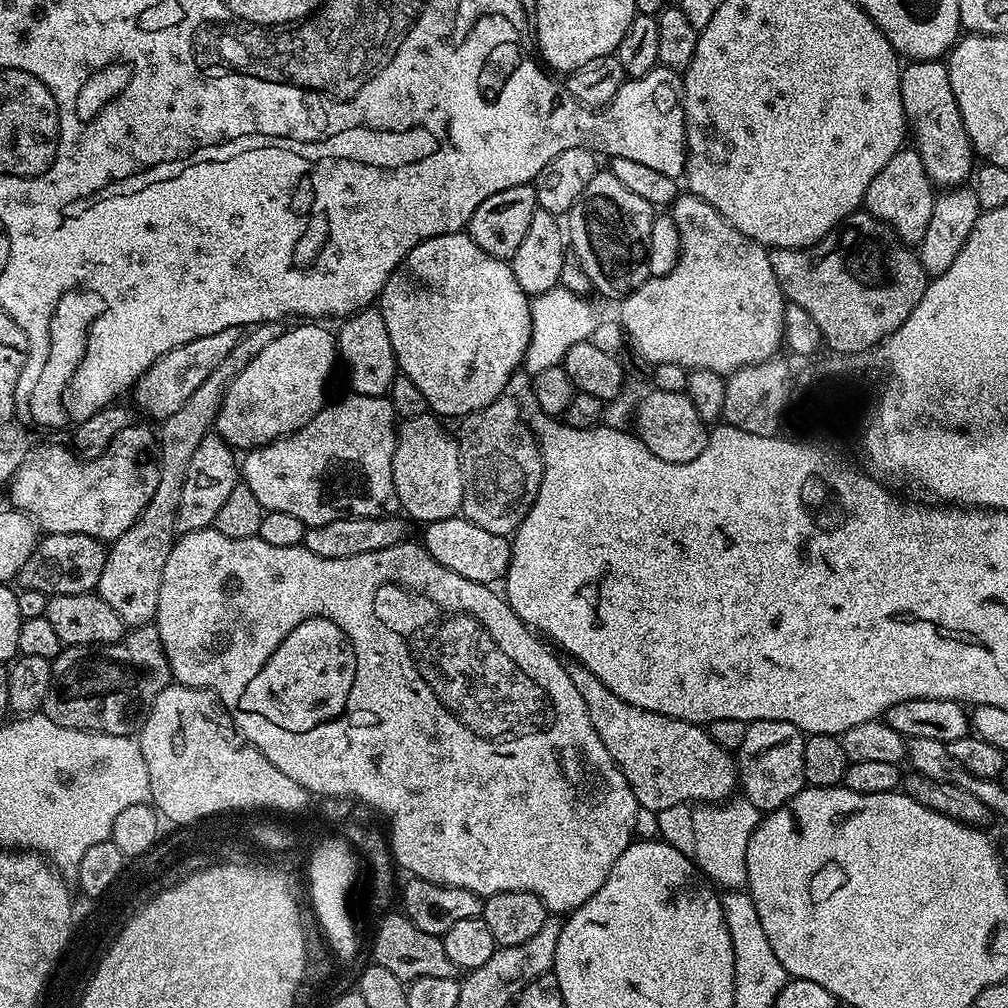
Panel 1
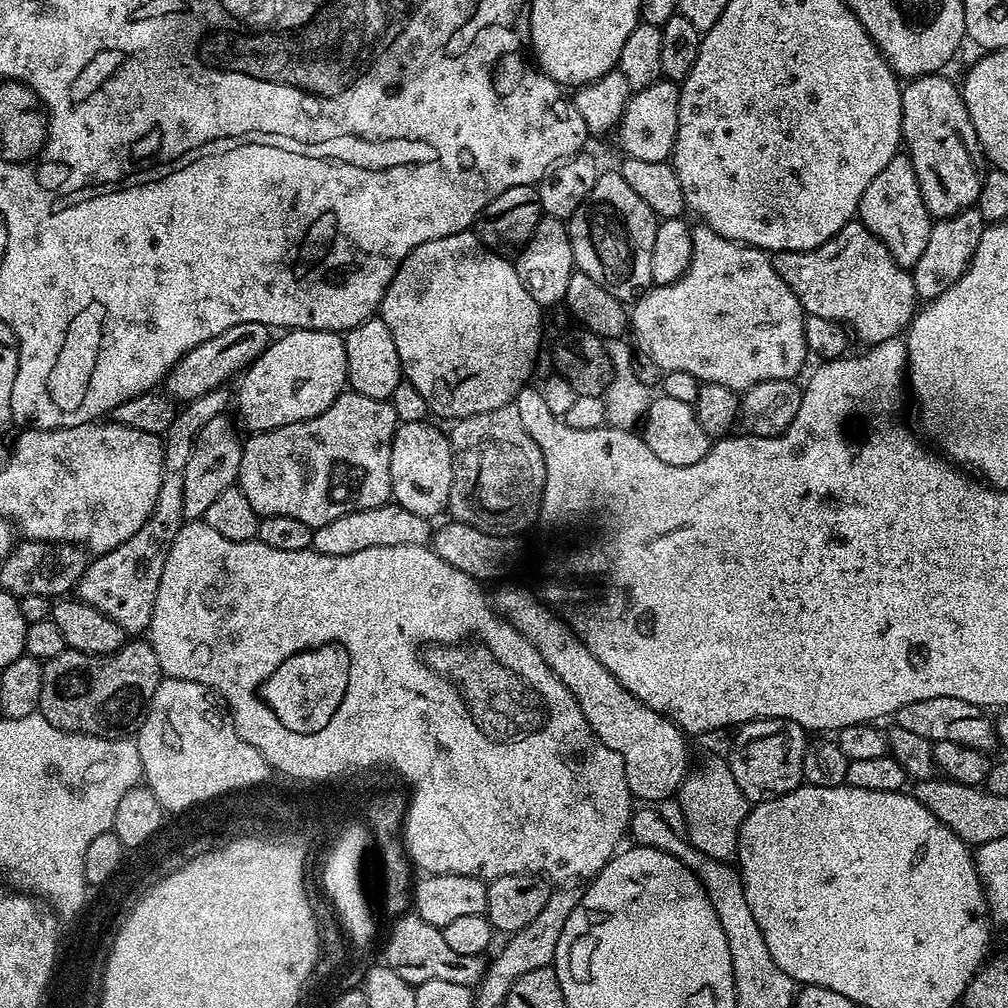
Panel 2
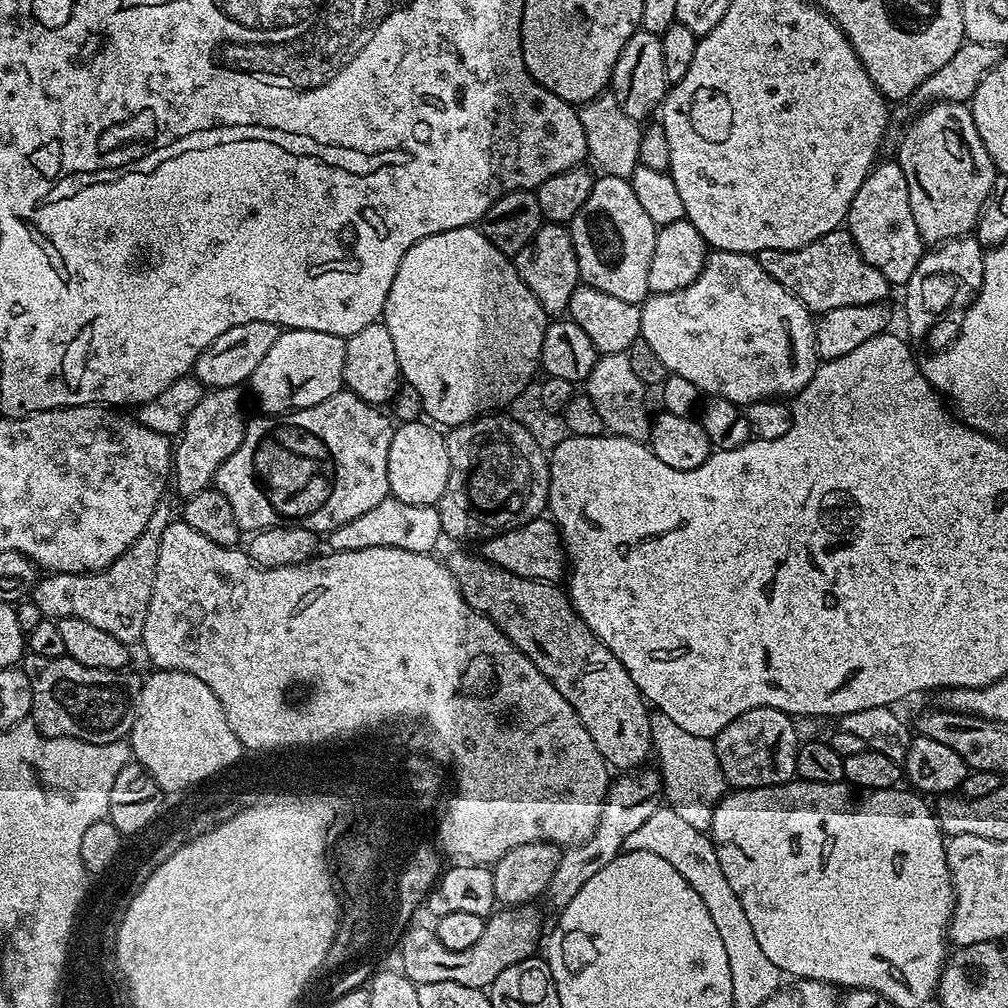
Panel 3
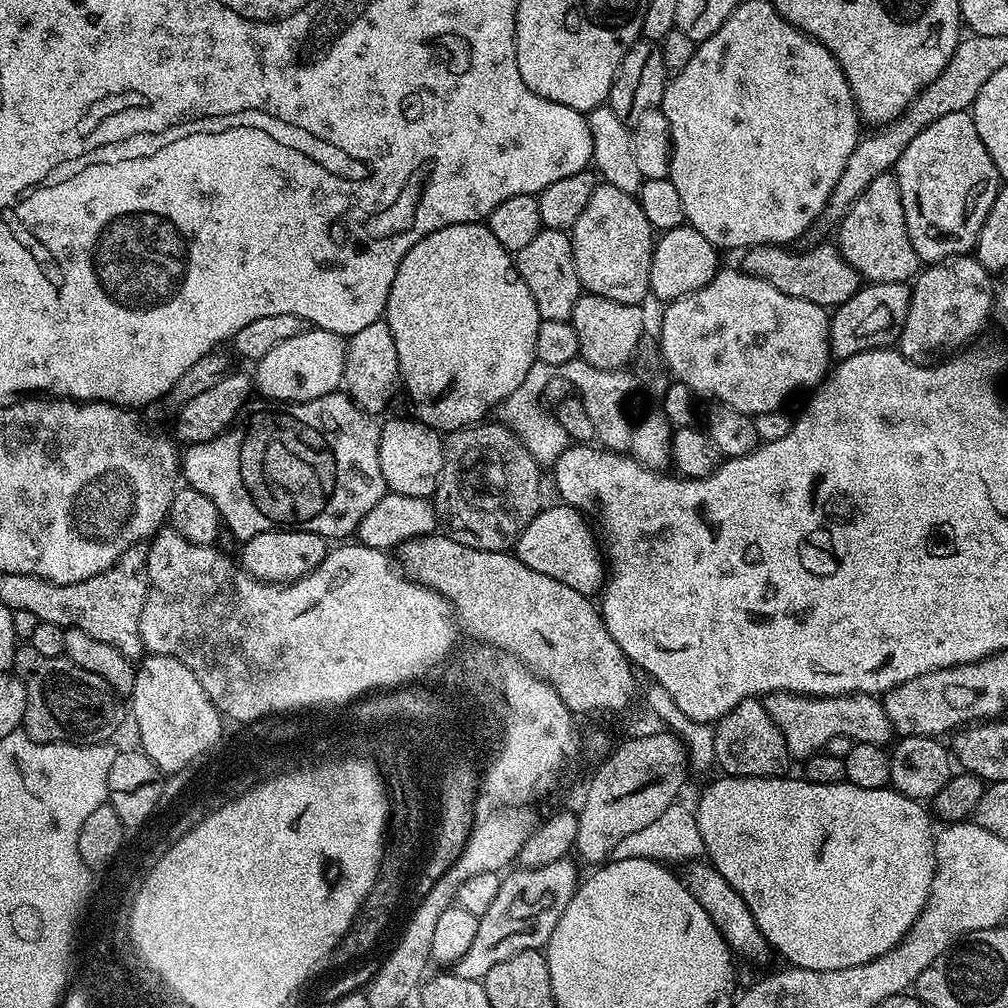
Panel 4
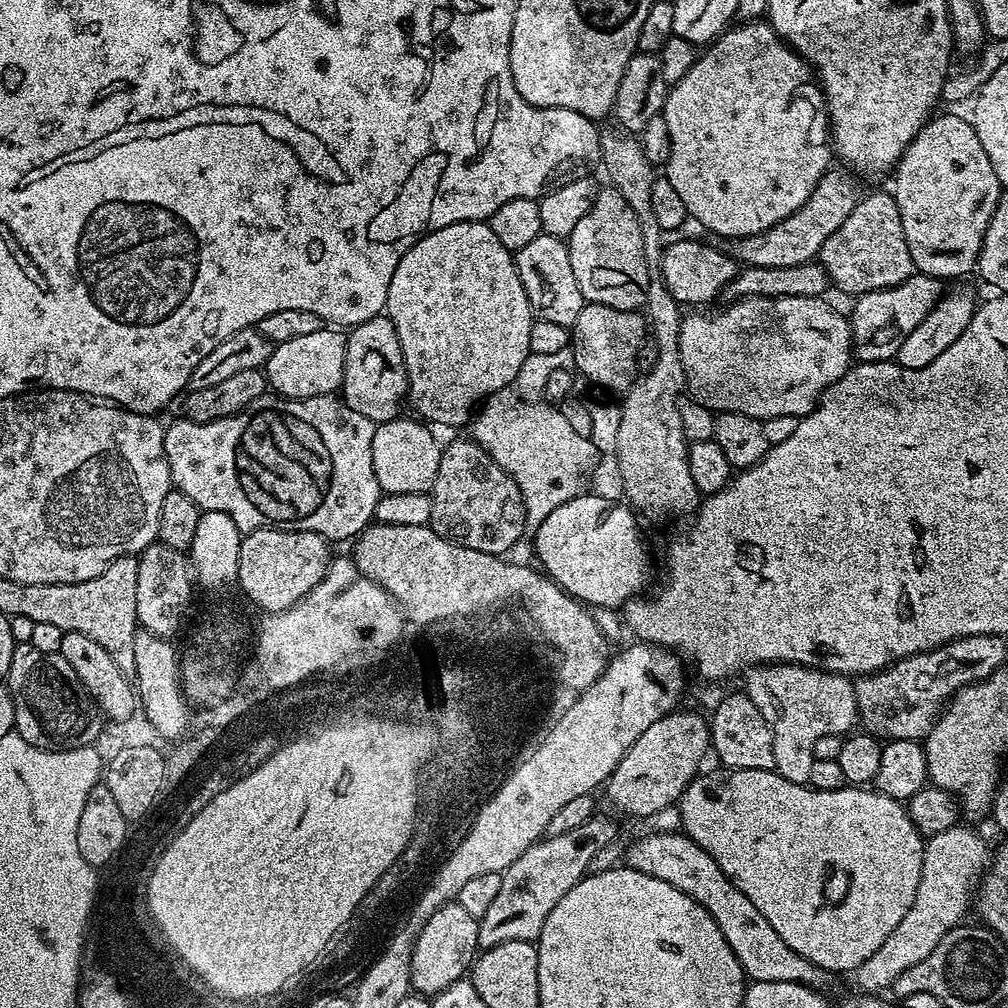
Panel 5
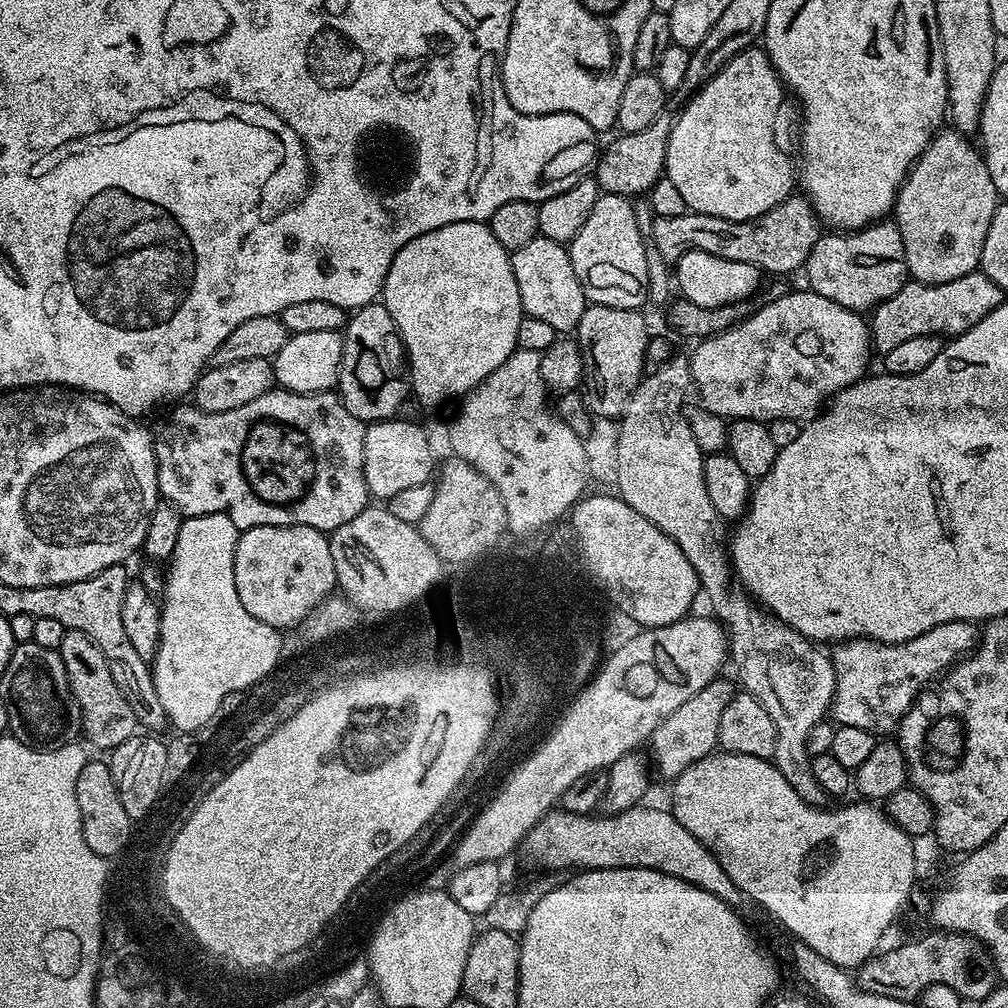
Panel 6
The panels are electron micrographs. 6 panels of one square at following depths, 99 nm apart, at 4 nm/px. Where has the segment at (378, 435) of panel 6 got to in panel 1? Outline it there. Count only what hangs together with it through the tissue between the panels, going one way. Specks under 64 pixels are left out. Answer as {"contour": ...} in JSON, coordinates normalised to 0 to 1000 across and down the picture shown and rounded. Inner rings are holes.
{"contour":[[[422,411],[410,417],[401,417],[396,422],[391,446],[391,458],[389,469],[391,470],[391,486],[393,495],[398,505],[402,504],[413,516],[428,518],[441,516],[453,511],[457,507],[456,499],[460,489],[460,471],[456,461],[456,441],[453,434],[448,433],[437,421],[438,418],[432,412]]]}

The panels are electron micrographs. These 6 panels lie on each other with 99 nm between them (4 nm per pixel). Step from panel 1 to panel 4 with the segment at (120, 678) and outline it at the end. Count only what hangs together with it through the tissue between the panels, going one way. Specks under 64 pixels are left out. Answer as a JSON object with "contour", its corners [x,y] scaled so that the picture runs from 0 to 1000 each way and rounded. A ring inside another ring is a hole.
{"contour":[[[30,637],[19,640],[12,658],[14,670],[26,683],[22,725],[39,738],[101,738],[115,726],[115,687],[95,667],[81,665],[66,651],[46,653]]]}

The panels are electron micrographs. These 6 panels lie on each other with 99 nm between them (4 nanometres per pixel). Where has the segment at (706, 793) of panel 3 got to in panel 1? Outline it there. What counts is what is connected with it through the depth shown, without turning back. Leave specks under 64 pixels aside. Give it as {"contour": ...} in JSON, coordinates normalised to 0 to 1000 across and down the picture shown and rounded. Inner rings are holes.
{"contour":[[[726,792],[721,796],[691,797],[687,802],[687,808],[689,828],[687,849],[690,860],[715,882],[737,882],[742,876],[740,839],[744,839],[744,831],[754,818],[756,807],[743,794]]]}

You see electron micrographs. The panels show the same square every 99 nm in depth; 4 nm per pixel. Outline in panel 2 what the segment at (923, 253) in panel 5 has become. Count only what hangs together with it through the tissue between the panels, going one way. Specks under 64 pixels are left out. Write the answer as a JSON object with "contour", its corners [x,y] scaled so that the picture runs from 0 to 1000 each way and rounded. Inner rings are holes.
{"contour":[[[937,73],[910,75],[896,84],[895,139],[899,144],[899,154],[905,159],[907,173],[911,173],[915,200],[919,200],[919,208],[926,216],[945,214],[967,203],[978,174],[976,151],[972,148],[970,133],[966,133],[966,121],[962,121],[953,88],[949,84],[947,87]]]}

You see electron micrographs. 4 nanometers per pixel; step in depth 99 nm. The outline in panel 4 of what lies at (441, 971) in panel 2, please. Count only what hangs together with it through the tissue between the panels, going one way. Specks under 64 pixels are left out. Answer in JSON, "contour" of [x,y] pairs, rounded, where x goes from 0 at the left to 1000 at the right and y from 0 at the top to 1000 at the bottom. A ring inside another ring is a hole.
{"contour":[[[561,851],[542,859],[505,864],[496,874],[494,888],[490,890],[486,903],[475,910],[474,927],[470,927],[470,935],[466,935],[466,940],[452,953],[451,967],[479,973],[486,958],[494,958],[494,954],[502,954],[502,950],[518,942],[539,941],[573,880],[572,858],[567,858],[565,854]]]}

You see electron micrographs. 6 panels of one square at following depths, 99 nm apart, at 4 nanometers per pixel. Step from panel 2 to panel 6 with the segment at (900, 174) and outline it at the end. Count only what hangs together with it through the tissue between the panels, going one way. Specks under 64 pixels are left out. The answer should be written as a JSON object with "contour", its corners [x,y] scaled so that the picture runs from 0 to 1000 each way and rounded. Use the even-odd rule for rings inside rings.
{"contour":[[[881,216],[861,222],[858,226],[825,228],[813,233],[812,240],[808,240],[808,248],[804,248],[804,256],[798,261],[796,270],[797,273],[802,273],[801,285],[805,289],[815,292],[815,296],[823,296],[823,300],[831,300],[831,304],[839,304],[845,310],[854,312],[868,306],[879,296],[891,292],[891,288],[895,288],[895,284],[903,277],[895,232],[888,220]]]}

